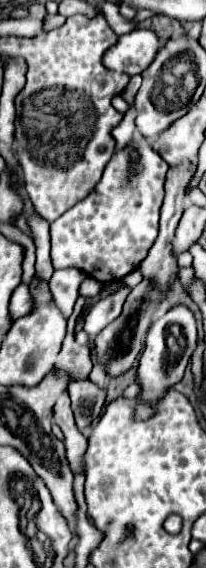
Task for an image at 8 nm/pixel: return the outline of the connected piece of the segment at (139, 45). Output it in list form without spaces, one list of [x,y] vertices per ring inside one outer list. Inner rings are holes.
[[[134,30],[126,36],[118,38],[118,44],[104,54],[104,66],[124,70],[128,76],[142,74],[152,60],[156,58],[158,50],[164,42],[152,30]]]

